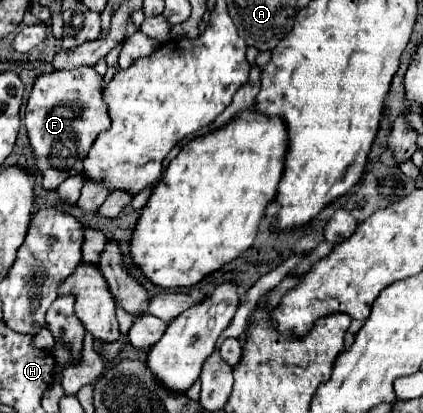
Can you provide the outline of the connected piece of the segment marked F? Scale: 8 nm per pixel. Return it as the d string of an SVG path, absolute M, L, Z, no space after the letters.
M77 67L71 71L53 71L47 75L37 77L33 91L27 101L25 109L25 127L29 133L29 141L35 153L35 165L43 175L43 187L45 189L57 189L67 177L79 175L83 171L83 161L97 139L101 131L105 131L111 125L107 115L107 105L103 101L103 77L93 67Z

